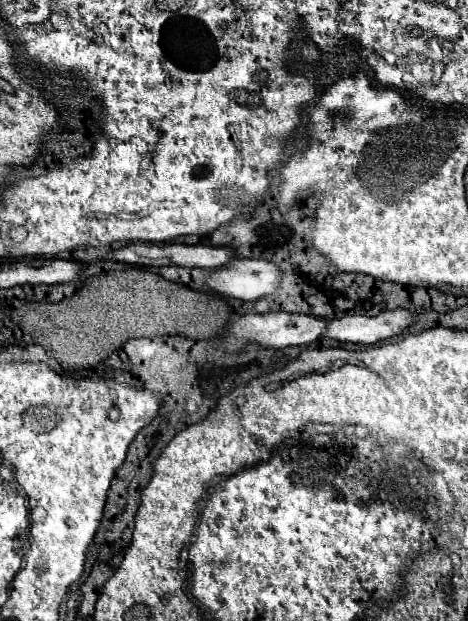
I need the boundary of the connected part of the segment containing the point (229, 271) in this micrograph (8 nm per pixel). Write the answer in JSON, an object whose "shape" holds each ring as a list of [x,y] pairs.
{"shape":[[[234,259],[230,265],[216,269],[208,277],[208,285],[226,297],[256,301],[278,289],[282,271],[262,259]]]}

